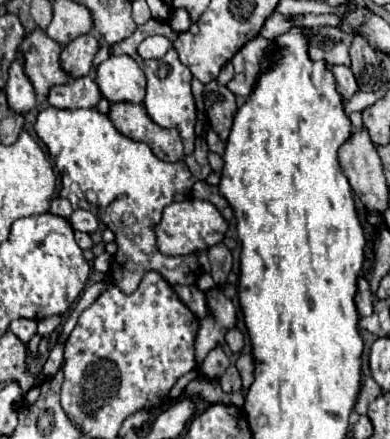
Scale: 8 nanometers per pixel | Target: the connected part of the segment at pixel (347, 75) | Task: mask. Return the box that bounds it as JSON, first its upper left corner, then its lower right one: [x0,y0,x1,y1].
[333,66,359,100]

